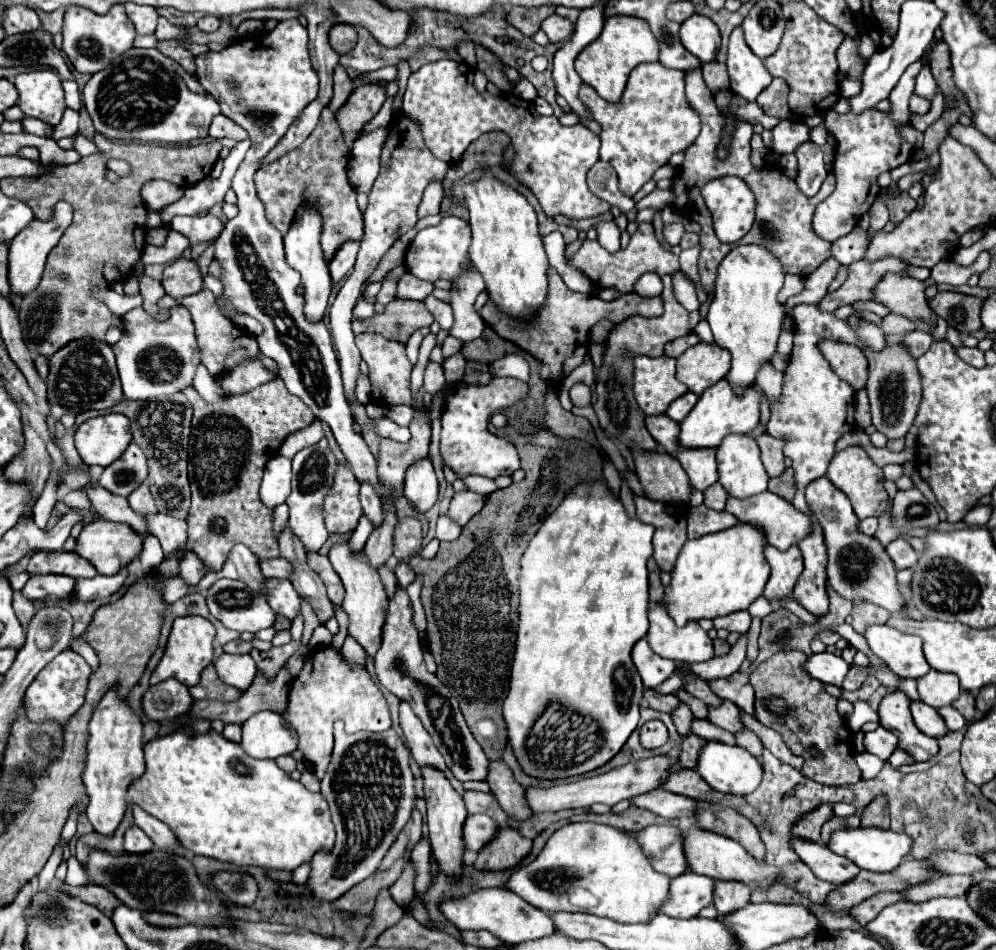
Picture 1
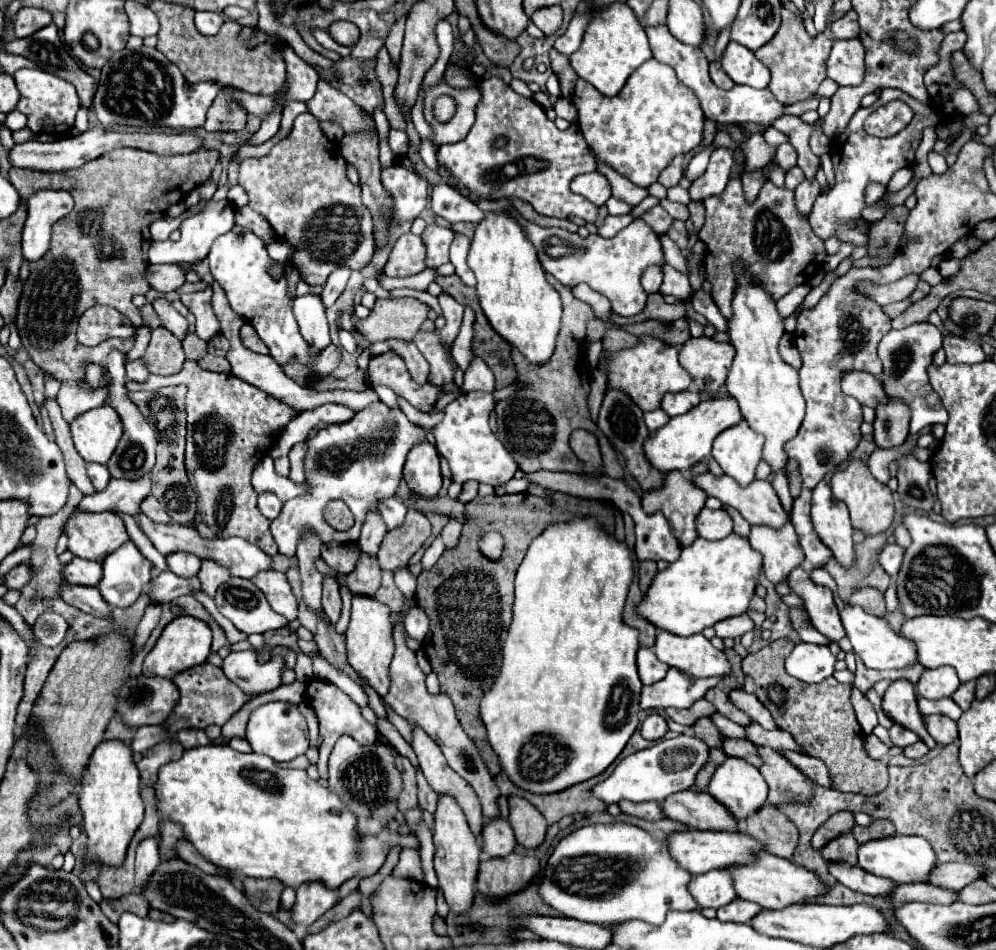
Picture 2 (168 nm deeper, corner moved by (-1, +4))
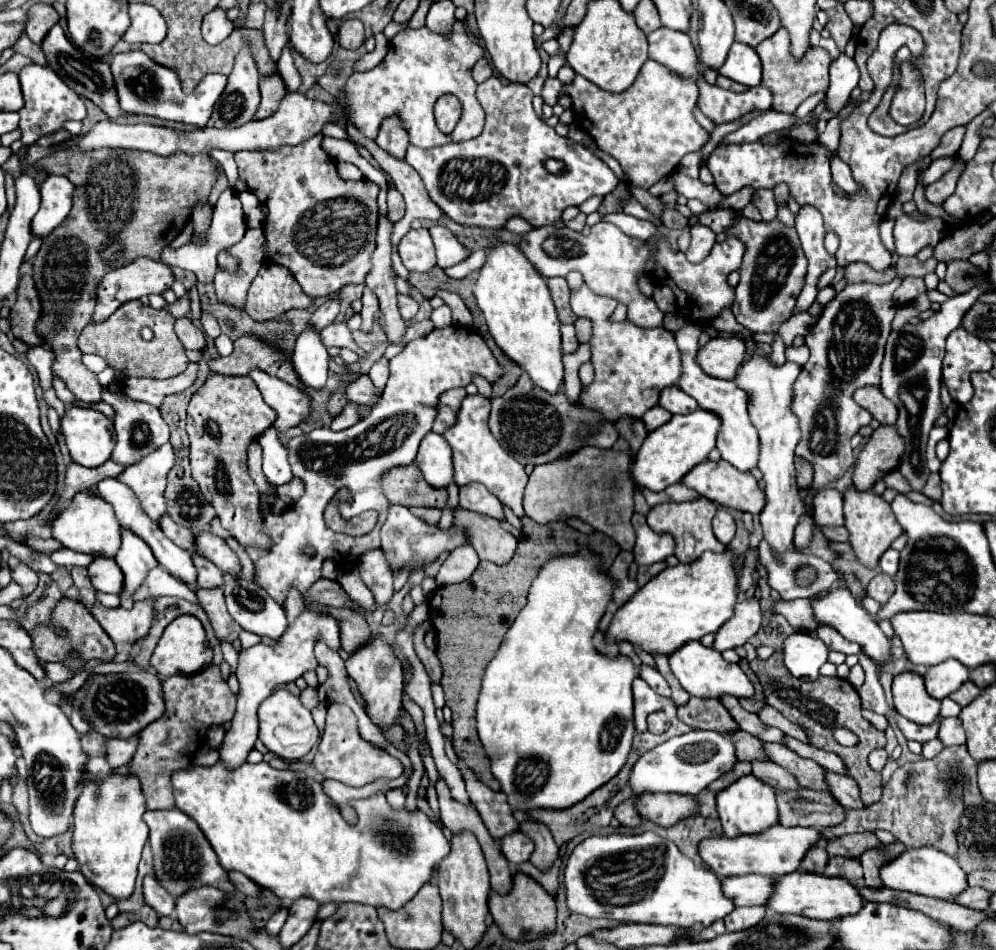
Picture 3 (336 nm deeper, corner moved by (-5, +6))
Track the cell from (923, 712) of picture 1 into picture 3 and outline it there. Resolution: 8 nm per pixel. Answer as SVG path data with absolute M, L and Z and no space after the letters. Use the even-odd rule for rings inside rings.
M941 717L939 735L937 735L945 747L949 745L963 745L965 743L965 731L959 717Z

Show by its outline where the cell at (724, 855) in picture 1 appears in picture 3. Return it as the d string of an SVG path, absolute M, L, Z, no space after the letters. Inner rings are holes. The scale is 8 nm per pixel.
M795 871L787 873L787 877L775 879L775 889L771 891L771 901L767 901L767 909L775 913L793 913L803 915L809 919L835 919L845 917L851 913L857 913L863 905L863 897L843 877L827 877L823 873L807 873L807 871Z

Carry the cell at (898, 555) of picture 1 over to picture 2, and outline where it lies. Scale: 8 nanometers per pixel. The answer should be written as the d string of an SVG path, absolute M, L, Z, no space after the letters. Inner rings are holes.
M891 543L891 545L885 545L885 549L883 549L881 555L879 555L881 567L883 567L891 577L897 575L899 567L901 567L901 563L903 563L903 551L905 551L903 547L899 547L897 543Z

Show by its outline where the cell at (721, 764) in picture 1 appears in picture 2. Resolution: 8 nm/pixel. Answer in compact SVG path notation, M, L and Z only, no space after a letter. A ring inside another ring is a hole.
M727 757L725 763L717 767L707 793L725 805L737 821L745 821L765 805L767 783L751 763Z

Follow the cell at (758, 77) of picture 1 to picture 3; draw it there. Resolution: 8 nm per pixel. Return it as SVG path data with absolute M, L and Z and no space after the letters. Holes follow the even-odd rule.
M735 41L729 49L725 63L719 69L719 75L725 75L725 77L729 77L741 85L747 85L747 87L759 85L761 75L763 75L759 55L755 53L753 47Z

